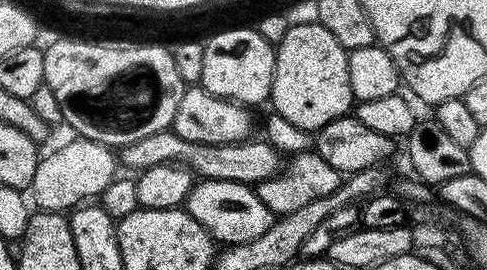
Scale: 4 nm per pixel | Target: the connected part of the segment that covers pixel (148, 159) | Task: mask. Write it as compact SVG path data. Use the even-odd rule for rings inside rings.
M171 128L161 132L153 132L153 136L145 136L145 140L137 140L133 144L122 147L121 162L128 166L131 172L142 172L154 165L167 163L178 164L188 168L200 179L233 180L258 184L275 177L281 170L281 155L278 148L266 140L253 142L246 140L237 143L215 145L213 143L195 143L182 139Z

